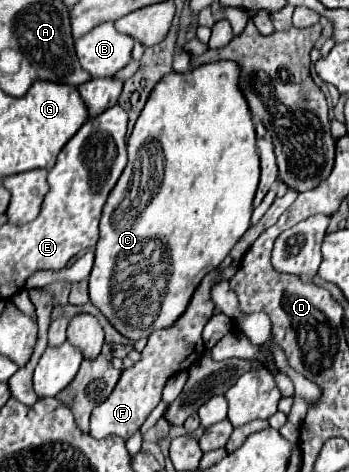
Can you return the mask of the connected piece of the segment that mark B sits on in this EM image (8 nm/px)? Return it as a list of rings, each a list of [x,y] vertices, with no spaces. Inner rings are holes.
[[[113,21],[93,27],[75,41],[79,63],[91,77],[113,77],[131,61],[133,39],[119,33]]]

